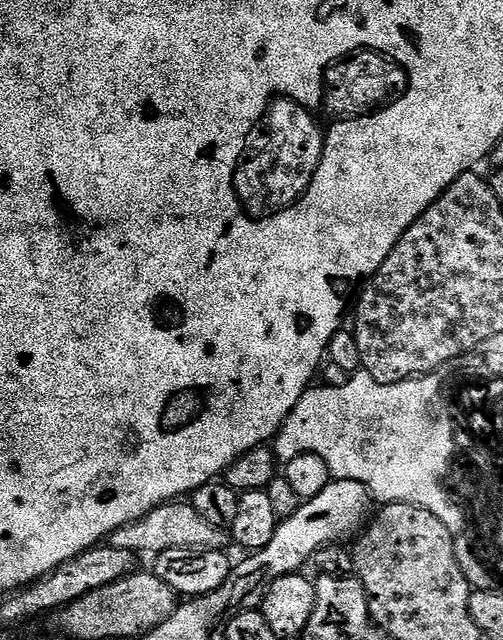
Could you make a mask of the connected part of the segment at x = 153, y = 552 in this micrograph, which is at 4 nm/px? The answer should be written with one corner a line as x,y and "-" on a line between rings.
173,501
164,503
158,509
154,509
133,523
127,523
125,527
119,527
118,530
110,536
111,546
118,549
130,549
135,551
137,556
144,557
148,554
149,557
161,555
166,549
190,549
191,551
224,551
230,543
230,535
225,528
218,525
210,525
210,521
206,521
206,517
202,517
202,513
198,513
192,508
191,502
188,501

